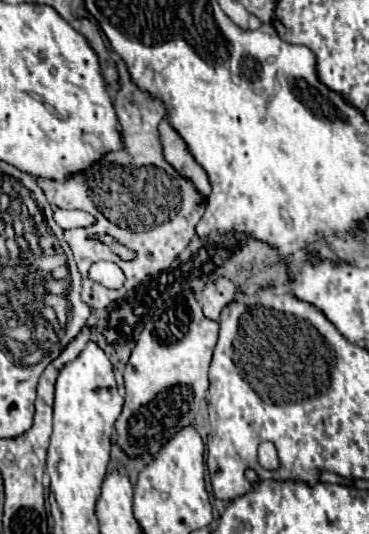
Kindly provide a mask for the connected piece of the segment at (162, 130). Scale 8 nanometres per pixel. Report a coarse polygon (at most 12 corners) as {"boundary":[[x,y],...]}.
{"boundary":[[167,119],[159,123],[163,157],[199,195],[211,193],[207,173]]}

